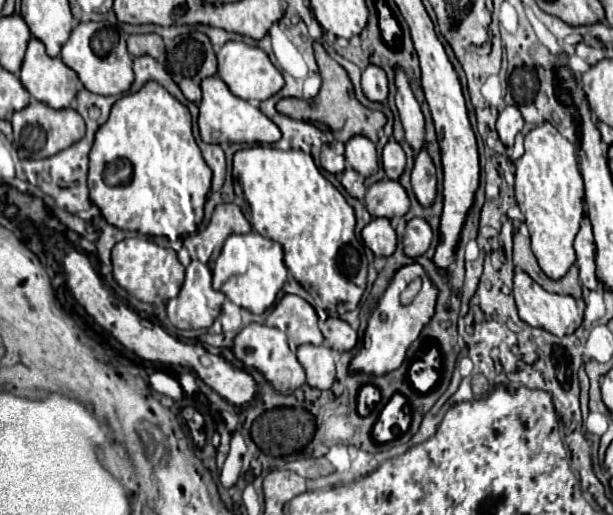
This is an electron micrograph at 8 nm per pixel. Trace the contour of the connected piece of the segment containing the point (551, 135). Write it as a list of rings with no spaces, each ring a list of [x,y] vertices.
[[[544,122],[524,136],[524,148],[526,148],[524,156],[516,160],[516,186],[514,186],[516,202],[518,202],[518,206],[524,214],[524,222],[530,230],[532,252],[534,252],[542,272],[548,278],[558,280],[576,262],[572,242],[574,242],[574,236],[580,228],[582,216],[584,216],[584,188],[582,188],[582,176],[580,176],[580,170],[578,170],[576,146],[572,142],[568,142],[550,122]]]

